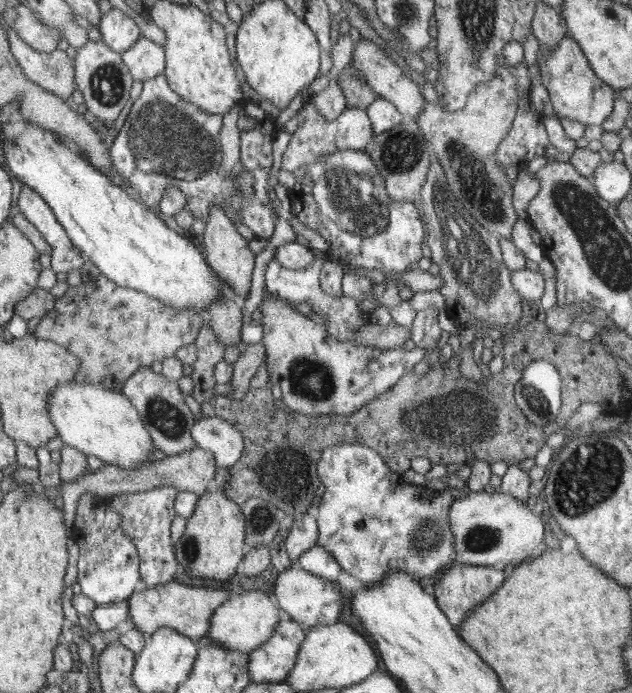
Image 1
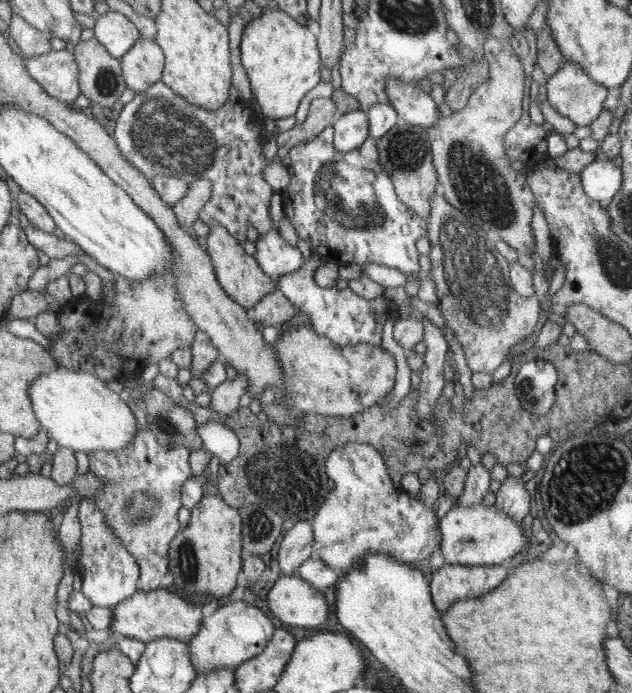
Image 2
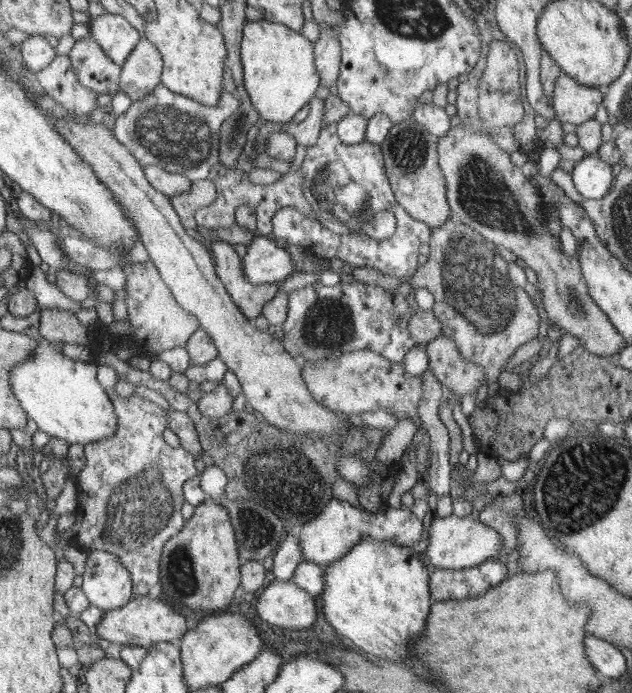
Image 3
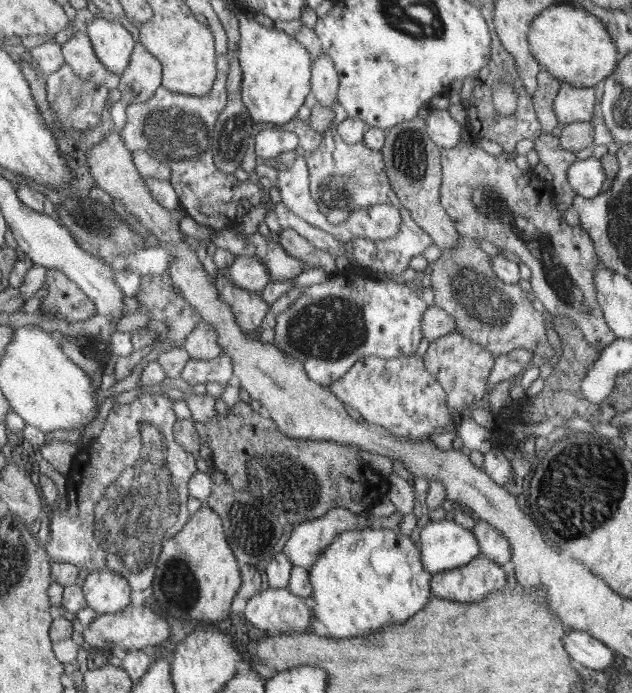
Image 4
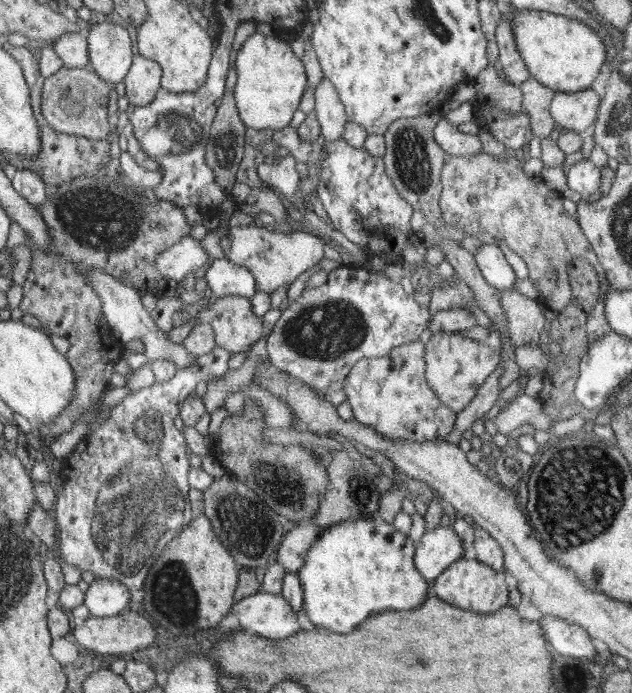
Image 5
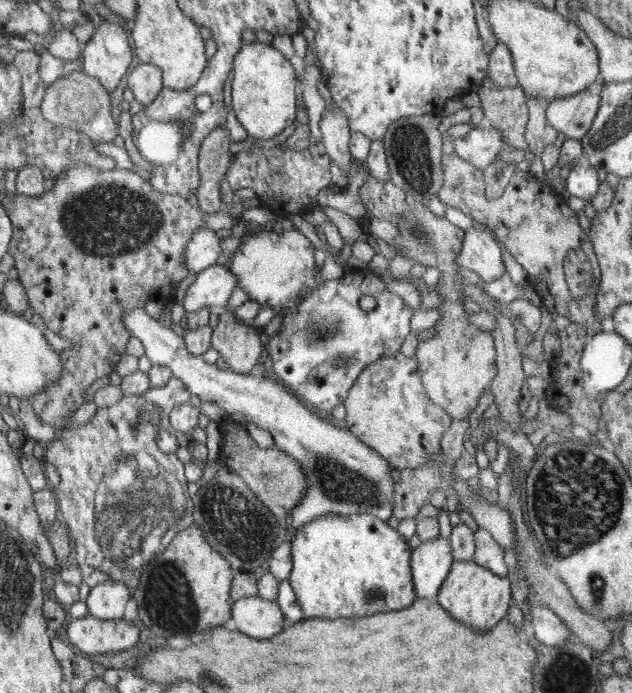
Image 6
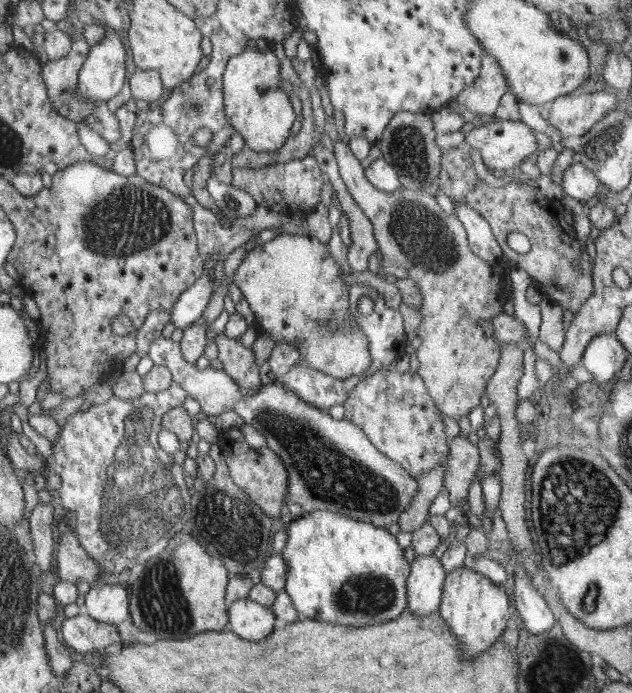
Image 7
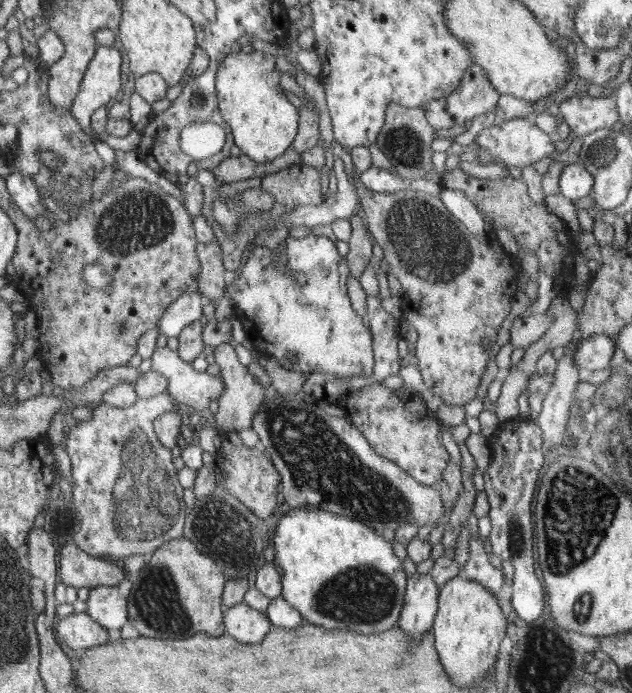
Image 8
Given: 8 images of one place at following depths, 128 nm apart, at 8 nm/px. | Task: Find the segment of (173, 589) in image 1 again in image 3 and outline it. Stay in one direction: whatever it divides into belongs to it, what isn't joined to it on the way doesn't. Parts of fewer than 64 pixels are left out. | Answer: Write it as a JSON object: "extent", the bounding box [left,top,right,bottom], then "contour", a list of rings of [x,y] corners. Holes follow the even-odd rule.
{"extent":[95,596,188,646],"contour":[[[139,596],[120,609],[107,610],[95,627],[108,642],[122,646],[152,646],[158,642],[179,643],[188,632],[186,618],[161,597]]]}

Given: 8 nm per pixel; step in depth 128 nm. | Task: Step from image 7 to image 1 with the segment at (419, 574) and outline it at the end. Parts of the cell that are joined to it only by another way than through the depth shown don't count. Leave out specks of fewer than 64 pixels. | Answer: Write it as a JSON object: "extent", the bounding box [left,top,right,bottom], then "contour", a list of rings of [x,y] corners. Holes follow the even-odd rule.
{"extent":[449,491,546,568],"contour":[[[502,491],[469,492],[465,498],[455,500],[449,511],[449,522],[457,540],[455,564],[472,566],[511,568],[527,562],[534,556],[534,550],[543,544],[546,530],[542,516],[534,514],[527,502],[518,501]]]}

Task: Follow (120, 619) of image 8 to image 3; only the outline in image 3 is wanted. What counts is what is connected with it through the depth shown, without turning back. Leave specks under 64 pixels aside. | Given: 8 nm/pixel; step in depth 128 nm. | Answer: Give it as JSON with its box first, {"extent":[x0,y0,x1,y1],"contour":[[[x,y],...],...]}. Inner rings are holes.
{"extent":[81,549,139,612],"contour":[[[90,549],[87,555],[81,590],[91,606],[97,606],[105,612],[120,609],[139,597],[134,593],[133,575],[118,556]]]}

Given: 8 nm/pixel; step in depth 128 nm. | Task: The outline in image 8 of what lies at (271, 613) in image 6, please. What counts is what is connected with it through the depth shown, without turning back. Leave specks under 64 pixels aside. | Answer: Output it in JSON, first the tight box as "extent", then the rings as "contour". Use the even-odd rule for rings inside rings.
{"extent":[225,602,272,645],"contour":[[[244,602],[227,607],[225,625],[226,634],[250,645],[262,642],[272,629],[268,614]]]}

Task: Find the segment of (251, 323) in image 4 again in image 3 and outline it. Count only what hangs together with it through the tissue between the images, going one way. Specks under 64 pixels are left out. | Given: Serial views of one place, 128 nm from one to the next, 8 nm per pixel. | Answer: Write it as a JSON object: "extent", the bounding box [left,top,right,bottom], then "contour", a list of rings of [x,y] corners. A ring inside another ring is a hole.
{"extent":[210,239,279,322],"contour":[[[214,239],[210,245],[217,259],[221,281],[246,319],[254,322],[256,316],[260,316],[264,304],[279,292],[279,282],[261,285],[251,283],[245,272],[242,272],[242,258],[236,254],[232,243]]]}

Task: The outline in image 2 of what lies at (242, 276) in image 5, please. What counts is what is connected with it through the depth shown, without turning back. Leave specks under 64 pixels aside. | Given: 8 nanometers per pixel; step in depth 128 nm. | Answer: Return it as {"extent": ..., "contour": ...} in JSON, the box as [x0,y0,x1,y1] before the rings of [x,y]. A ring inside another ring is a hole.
{"extent":[256,226,302,280],"contour":[[[274,226],[256,240],[256,259],[261,269],[273,280],[283,274],[298,271],[302,263],[302,252],[288,243]]]}

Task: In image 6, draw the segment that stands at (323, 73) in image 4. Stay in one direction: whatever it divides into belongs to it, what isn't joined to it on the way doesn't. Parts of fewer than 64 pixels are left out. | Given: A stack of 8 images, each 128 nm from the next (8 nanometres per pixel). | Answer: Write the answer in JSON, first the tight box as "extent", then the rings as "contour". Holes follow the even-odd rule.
{"extent":[319,104,352,172],"contour":[[[325,104],[319,122],[319,130],[323,135],[323,143],[331,160],[342,172],[350,172],[352,166],[352,155],[349,151],[350,133],[349,122],[344,112],[334,104]]]}

